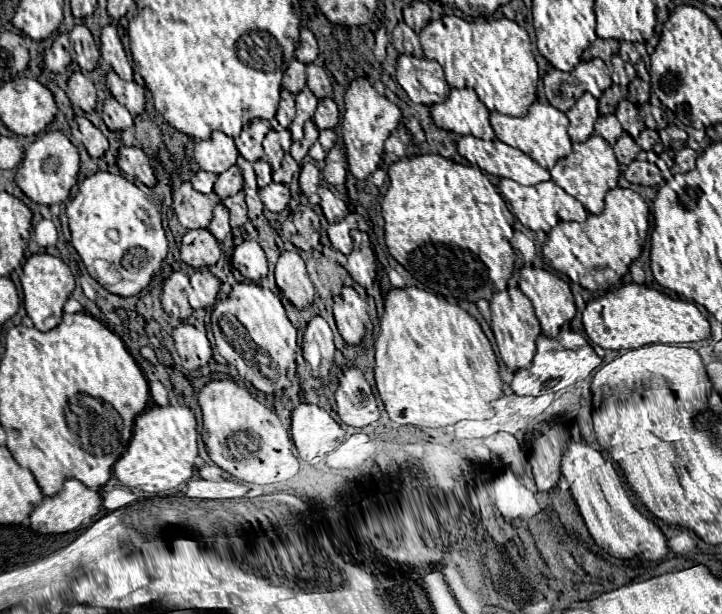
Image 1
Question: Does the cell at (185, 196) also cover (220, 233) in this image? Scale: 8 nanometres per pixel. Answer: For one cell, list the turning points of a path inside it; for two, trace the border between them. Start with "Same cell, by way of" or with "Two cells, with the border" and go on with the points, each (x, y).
Two cells, with the border (207, 229), (207, 226), (209, 226), (211, 220), (213, 219), (214, 205)

